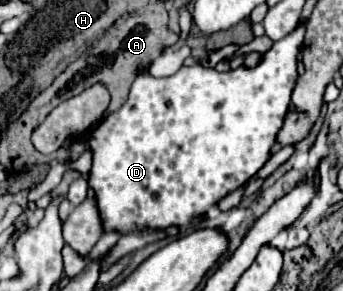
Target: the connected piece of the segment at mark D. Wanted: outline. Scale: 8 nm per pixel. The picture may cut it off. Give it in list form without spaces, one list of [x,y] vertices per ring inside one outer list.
[[[300,24],[292,34],[288,34],[286,38],[278,40],[272,44],[272,48],[268,52],[262,54],[258,66],[238,66],[234,70],[228,70],[228,72],[218,72],[214,68],[206,68],[202,64],[194,64],[194,66],[182,66],[176,74],[172,76],[166,76],[166,78],[154,78],[150,76],[148,72],[142,72],[134,84],[132,84],[132,90],[130,90],[130,96],[126,100],[126,104],[108,114],[90,134],[90,150],[92,150],[92,168],[88,172],[88,188],[94,190],[96,194],[96,202],[98,202],[98,212],[102,214],[102,226],[104,226],[104,232],[118,232],[118,234],[130,234],[130,232],[140,232],[140,230],[146,230],[146,228],[152,228],[152,230],[164,230],[164,228],[170,228],[170,226],[184,226],[188,224],[194,216],[202,216],[206,214],[214,204],[218,204],[224,196],[228,196],[230,192],[242,188],[244,184],[248,184],[248,180],[252,180],[256,176],[256,172],[270,160],[270,152],[276,144],[276,136],[278,136],[278,130],[282,128],[282,122],[288,114],[288,108],[290,108],[290,94],[296,86],[296,80],[298,80],[298,52],[300,52],[300,46],[302,46],[302,40],[304,40],[304,24]]]

